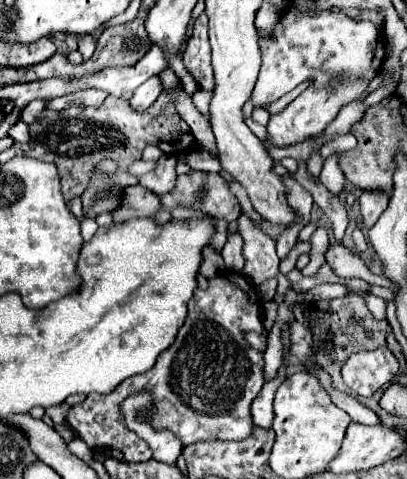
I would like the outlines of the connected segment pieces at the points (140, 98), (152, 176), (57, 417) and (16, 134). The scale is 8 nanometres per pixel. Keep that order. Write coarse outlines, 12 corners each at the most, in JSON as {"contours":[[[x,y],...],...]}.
{"contours":[[[151,77],[129,99],[135,111],[145,111],[163,91],[161,79]],[[163,155],[159,167],[139,183],[155,195],[175,187],[175,157]],[[66,403],[47,408],[45,413],[55,424],[64,423],[69,408]],[[17,123],[11,133],[15,141],[29,141],[29,125]]]}

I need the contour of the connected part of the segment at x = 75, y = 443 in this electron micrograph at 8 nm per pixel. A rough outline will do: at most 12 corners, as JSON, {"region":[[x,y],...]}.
{"region":[[81,439],[69,443],[69,451],[83,461],[91,459],[91,451]]}

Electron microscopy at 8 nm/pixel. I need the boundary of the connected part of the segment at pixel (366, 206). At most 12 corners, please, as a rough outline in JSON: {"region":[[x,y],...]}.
{"region":[[377,191],[359,197],[363,225],[371,229],[387,209],[389,197]]}

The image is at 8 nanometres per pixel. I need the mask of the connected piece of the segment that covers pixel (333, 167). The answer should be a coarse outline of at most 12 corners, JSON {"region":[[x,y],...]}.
{"region":[[335,157],[323,163],[321,183],[339,195],[347,179]]}

